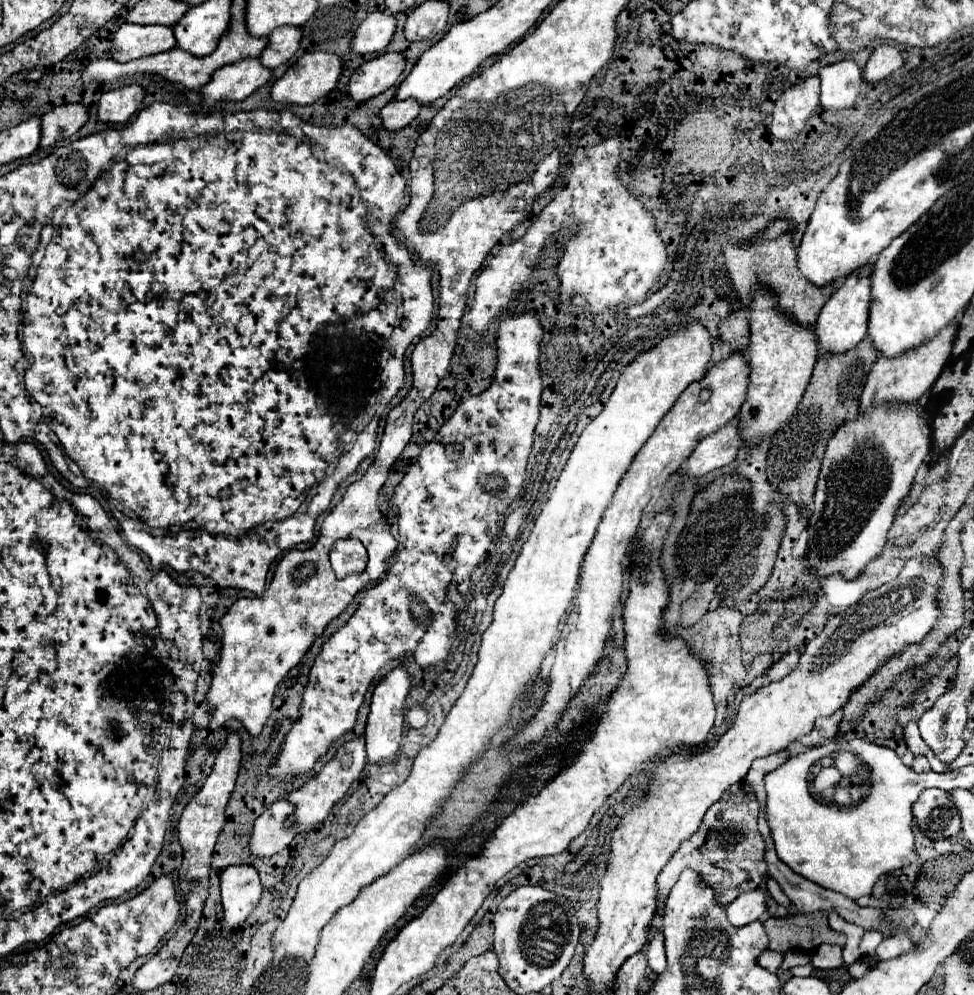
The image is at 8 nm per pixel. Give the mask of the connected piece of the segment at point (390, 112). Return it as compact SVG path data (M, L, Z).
M406 99L406 101L390 101L380 117L382 117L382 123L388 131L396 131L396 129L402 129L406 125L410 125L414 121L414 117L418 115L420 111L420 105L416 99Z

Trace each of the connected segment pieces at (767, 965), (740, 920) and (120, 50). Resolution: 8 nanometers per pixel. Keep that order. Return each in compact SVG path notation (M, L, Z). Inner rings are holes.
M766 949L766 951L758 957L758 963L760 963L764 969L768 969L770 973L778 973L778 967L780 967L780 963L782 963L782 953L774 953L774 951Z
M762 889L742 893L736 901L726 905L728 921L734 927L742 927L752 921L758 921L760 917L764 917L764 913L768 913L768 897L770 893Z
M124 23L114 35L112 59L128 63L146 55L170 51L172 47L176 47L176 37L172 27Z

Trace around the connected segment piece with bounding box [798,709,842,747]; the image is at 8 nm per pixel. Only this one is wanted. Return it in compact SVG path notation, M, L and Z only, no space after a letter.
M838 709L836 713L832 713L828 717L818 717L811 733L799 738L798 742L808 747L821 746L824 741L830 741L838 735L836 731L840 727L840 721L842 721L842 709Z

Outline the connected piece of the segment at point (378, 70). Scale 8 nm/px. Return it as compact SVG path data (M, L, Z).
M384 53L376 59L366 61L350 77L348 85L350 97L354 101L368 101L380 95L398 81L404 67L406 67L404 53Z

